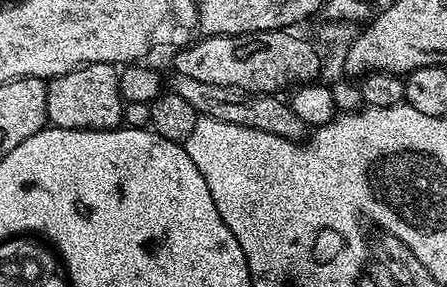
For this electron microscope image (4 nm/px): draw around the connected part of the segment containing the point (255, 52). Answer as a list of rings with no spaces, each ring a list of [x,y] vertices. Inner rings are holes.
[[[289,30],[253,31],[250,35],[207,35],[197,41],[190,41],[179,46],[173,53],[174,71],[184,77],[192,77],[192,81],[204,81],[207,85],[228,85],[239,87],[245,91],[254,91],[258,95],[282,93],[285,87],[297,88],[299,85],[313,83],[322,71],[322,59],[318,51],[306,39],[298,35],[290,35]]]

